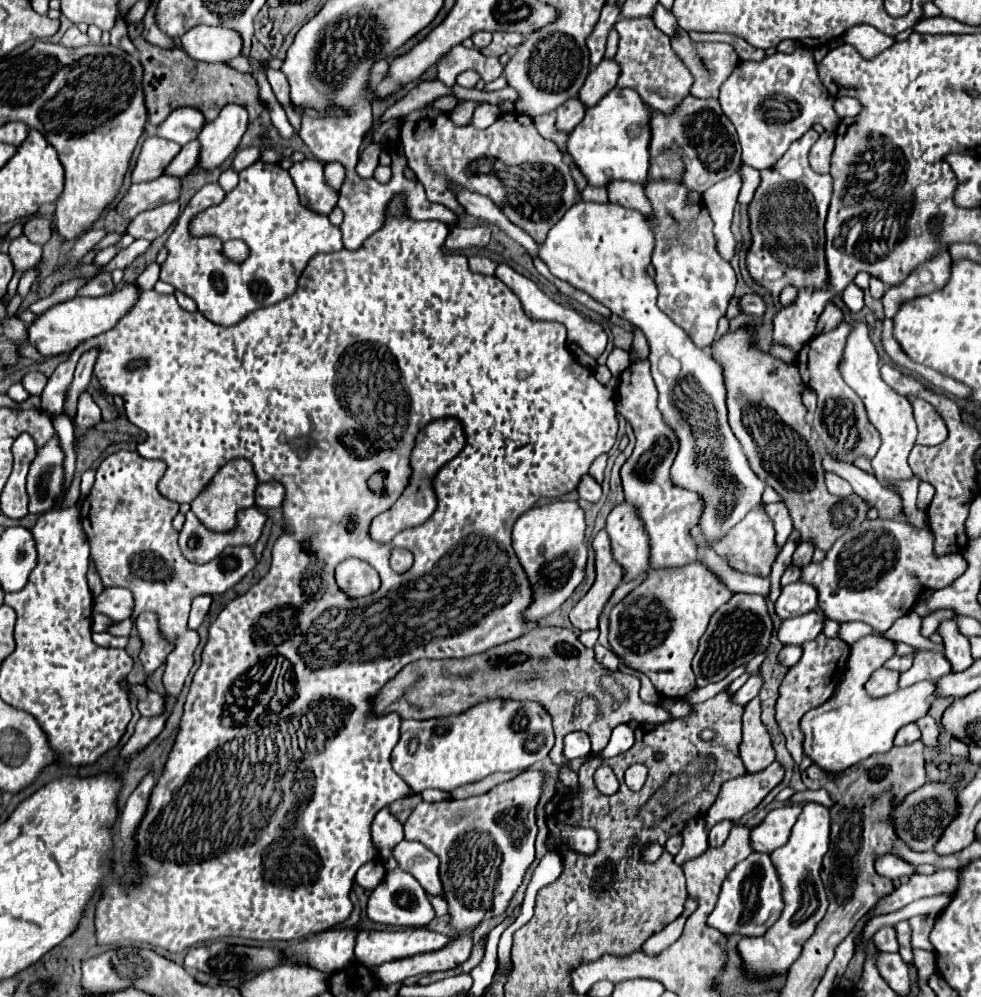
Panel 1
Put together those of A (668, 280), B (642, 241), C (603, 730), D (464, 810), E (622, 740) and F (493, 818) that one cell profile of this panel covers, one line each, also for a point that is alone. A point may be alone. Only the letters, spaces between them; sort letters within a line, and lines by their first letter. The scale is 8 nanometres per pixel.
A
B
C
D F
E

